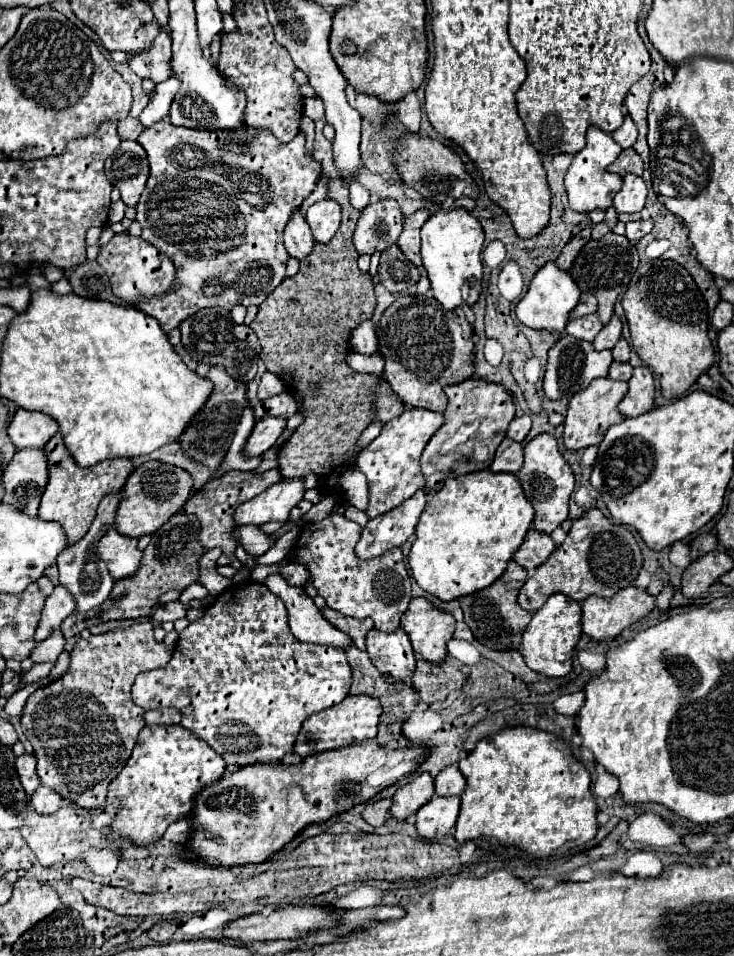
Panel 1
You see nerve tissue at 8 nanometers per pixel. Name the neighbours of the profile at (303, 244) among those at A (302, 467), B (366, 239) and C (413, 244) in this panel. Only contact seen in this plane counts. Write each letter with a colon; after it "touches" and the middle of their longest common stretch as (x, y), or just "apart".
A: touches (308, 253)
B: apart
C: apart

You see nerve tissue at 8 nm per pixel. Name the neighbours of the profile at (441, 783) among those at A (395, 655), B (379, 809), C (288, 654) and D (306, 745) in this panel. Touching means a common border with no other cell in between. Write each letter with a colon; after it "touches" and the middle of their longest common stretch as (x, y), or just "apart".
A: apart
B: apart
C: apart
D: apart

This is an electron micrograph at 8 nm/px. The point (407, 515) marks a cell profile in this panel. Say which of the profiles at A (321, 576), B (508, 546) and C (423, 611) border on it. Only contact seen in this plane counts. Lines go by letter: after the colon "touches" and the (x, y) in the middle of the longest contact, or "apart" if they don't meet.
A: touches (373, 556)
B: touches (420, 516)
C: apart

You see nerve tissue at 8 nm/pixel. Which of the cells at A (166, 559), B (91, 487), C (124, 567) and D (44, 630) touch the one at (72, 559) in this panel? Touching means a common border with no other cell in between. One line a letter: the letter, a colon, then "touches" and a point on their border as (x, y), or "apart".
A: touches (100, 603)
B: touches (94, 515)
C: touches (100, 557)
D: touches (70, 594)

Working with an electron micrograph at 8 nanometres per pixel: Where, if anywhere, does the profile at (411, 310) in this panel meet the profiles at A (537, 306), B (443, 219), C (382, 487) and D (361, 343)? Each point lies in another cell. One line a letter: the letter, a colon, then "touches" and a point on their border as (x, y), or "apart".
A: apart
B: touches (444, 306)
C: touches (424, 408)
D: touches (377, 339)

